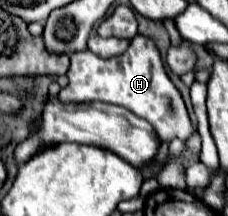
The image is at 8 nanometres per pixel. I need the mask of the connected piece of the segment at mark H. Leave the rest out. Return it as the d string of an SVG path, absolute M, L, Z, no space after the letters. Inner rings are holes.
M140 34L130 42L130 48L124 54L108 58L108 60L92 54L90 50L74 52L70 56L70 68L66 76L70 82L58 94L62 102L102 100L102 102L124 106L132 114L148 120L156 128L156 134L162 142L170 142L172 138L186 140L194 132L184 100L180 92L176 90L176 86L166 76L160 52L156 50L152 40Z

